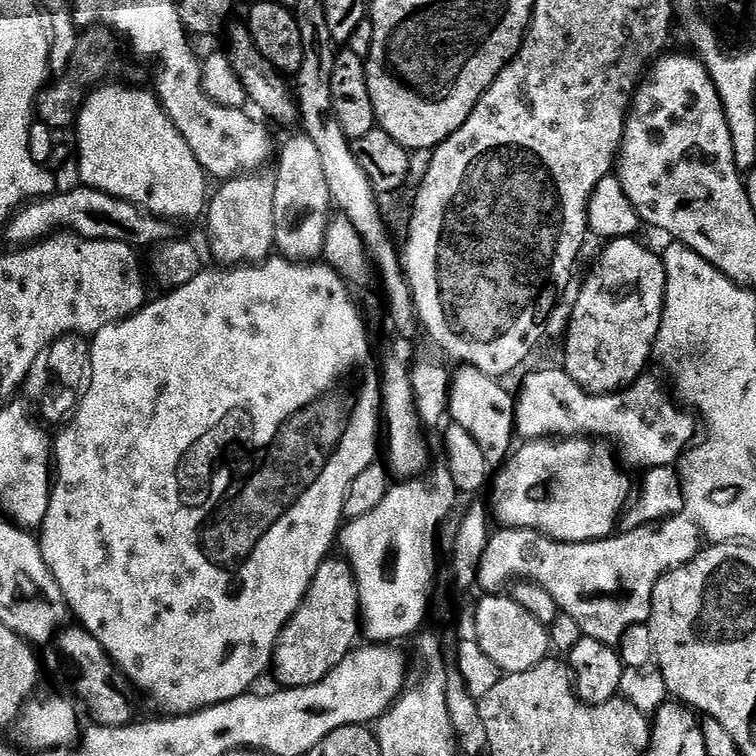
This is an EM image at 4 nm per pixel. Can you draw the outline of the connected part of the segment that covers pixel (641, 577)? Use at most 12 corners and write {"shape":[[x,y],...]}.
{"shape":[[684,514],[585,544],[488,539],[478,584],[537,580],[584,636],[651,621],[701,551]]}

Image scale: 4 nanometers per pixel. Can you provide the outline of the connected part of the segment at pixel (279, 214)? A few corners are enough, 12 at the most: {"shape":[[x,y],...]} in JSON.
{"shape":[[300,134],[275,161],[275,251],[312,262],[334,215],[318,146]]}

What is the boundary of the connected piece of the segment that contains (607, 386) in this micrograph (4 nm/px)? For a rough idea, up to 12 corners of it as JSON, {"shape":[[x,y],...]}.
{"shape":[[603,245],[576,296],[564,371],[588,392],[645,375],[668,272]]}

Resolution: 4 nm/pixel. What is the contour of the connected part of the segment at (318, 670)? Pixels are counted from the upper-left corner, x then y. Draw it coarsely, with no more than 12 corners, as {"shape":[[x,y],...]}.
{"shape":[[325,559],[280,632],[281,689],[314,686],[362,632],[347,559]]}

